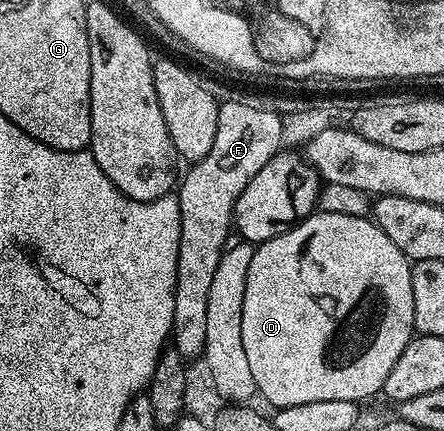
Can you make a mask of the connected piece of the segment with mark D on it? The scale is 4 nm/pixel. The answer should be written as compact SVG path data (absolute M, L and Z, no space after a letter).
M314 211L306 220L301 220L283 234L252 249L247 266L247 286L243 290L241 333L243 351L247 354L248 364L251 365L251 375L255 378L260 399L263 398L267 403L273 404L274 409L299 406L303 402L331 402L334 398L364 402L368 396L380 393L384 389L387 374L391 374L391 366L399 362L399 354L403 354L403 350L415 335L411 298L411 261L409 257L403 255L399 246L395 246L395 242L391 242L391 238L387 238L387 234L383 234L381 227L369 216Z

